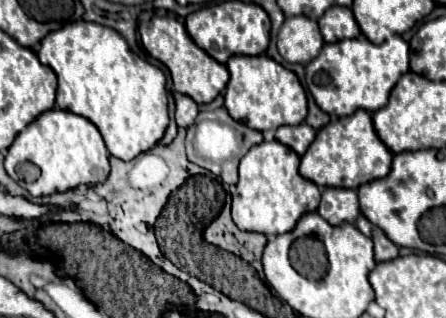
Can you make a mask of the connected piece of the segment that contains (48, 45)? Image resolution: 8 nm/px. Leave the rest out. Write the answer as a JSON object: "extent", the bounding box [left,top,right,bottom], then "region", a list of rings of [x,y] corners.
{"extent":[37,20,169,160],"region":[[[85,20],[69,22],[59,30],[49,32],[41,40],[37,56],[41,64],[49,64],[57,74],[59,80],[57,106],[91,120],[103,134],[103,140],[111,156],[117,156],[121,160],[133,160],[141,152],[151,150],[161,140],[169,124],[165,74],[159,66],[153,66],[143,58],[139,58],[137,54],[133,54],[129,44],[117,30],[97,22],[85,22]]]}

